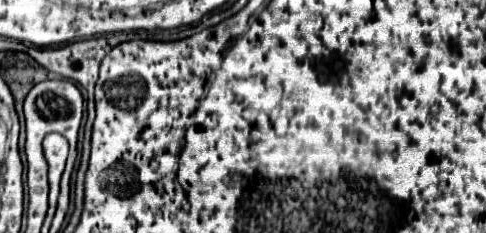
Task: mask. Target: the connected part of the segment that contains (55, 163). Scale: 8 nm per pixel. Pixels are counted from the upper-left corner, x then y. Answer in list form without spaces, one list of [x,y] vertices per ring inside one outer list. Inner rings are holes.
[[[48,134],[44,138],[44,156],[48,160],[48,180],[50,180],[50,212],[54,214],[58,192],[60,192],[60,176],[64,172],[66,156],[68,156],[68,142],[60,134]]]

